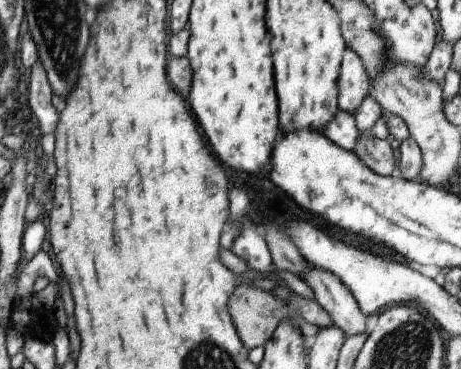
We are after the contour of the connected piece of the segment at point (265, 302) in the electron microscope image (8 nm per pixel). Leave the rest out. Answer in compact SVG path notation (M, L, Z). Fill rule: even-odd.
M243 279L241 283L235 287L235 291L229 297L229 315L231 321L237 327L237 333L243 341L243 345L248 350L255 349L255 347L264 346L269 339L272 338L273 332L277 329L277 325L285 320L289 315L289 306L277 299L272 292L262 290L253 286L253 283L247 279Z

